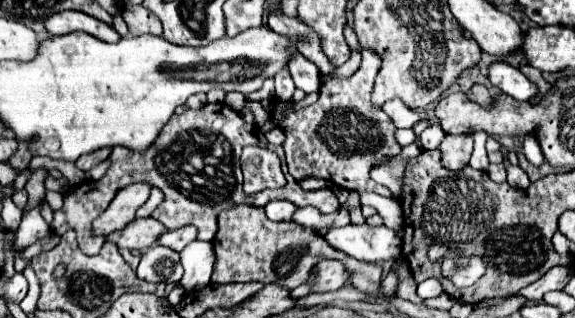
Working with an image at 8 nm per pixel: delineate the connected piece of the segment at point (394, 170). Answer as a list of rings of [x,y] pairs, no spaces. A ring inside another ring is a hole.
[[[416,140],[414,144],[406,146],[396,158],[392,158],[388,164],[384,164],[384,166],[380,166],[380,168],[376,168],[372,172],[372,178],[378,184],[382,184],[382,186],[386,186],[390,190],[390,198],[392,200],[400,200],[402,186],[404,186],[404,170],[406,170],[406,164],[408,164],[408,160],[416,158],[418,154],[422,154],[422,150],[424,148],[422,148],[420,140]]]

